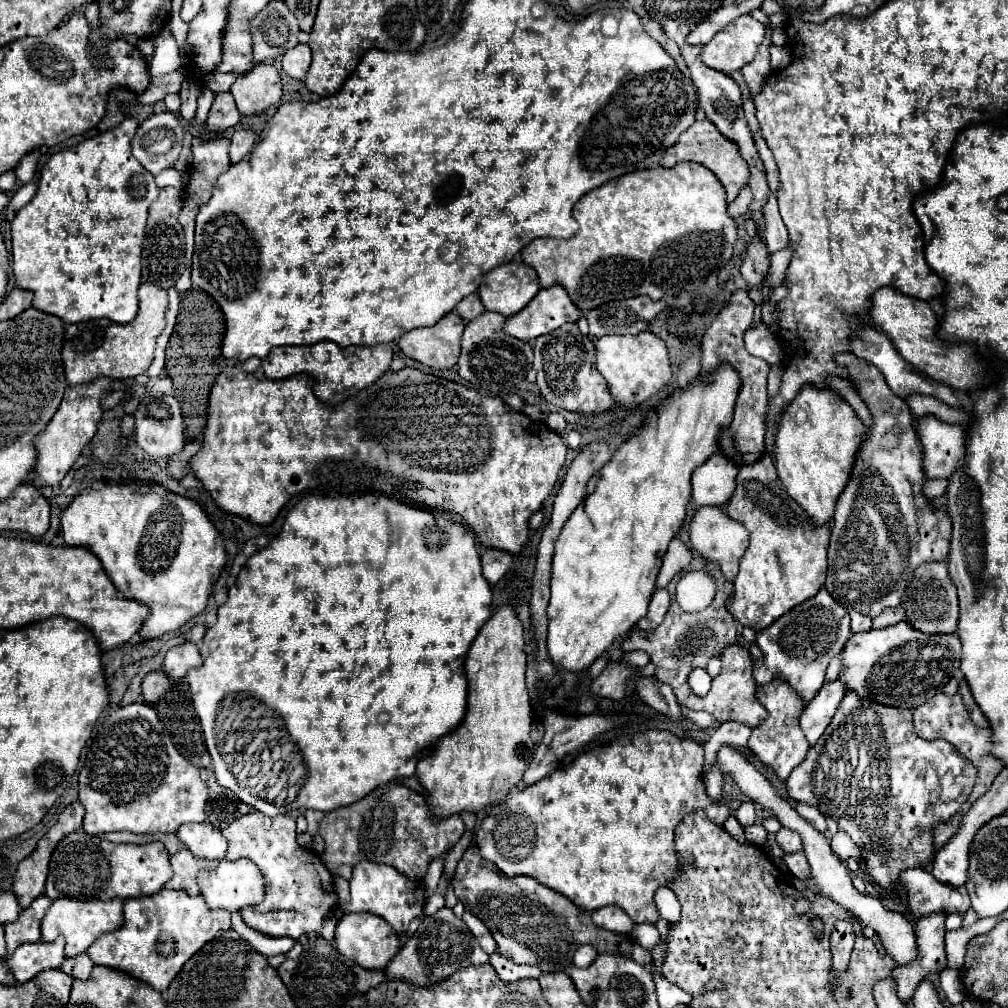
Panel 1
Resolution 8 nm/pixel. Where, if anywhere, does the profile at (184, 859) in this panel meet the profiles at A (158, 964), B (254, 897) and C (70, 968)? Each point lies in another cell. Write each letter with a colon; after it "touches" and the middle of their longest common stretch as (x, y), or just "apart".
A: touches (183, 891)
B: touches (200, 871)
C: apart

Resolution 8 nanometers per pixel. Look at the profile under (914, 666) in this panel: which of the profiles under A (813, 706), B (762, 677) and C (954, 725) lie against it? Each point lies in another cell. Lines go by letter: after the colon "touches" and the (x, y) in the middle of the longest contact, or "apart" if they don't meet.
A: touches (842, 684)
B: touches (845, 643)
C: touches (927, 700)

